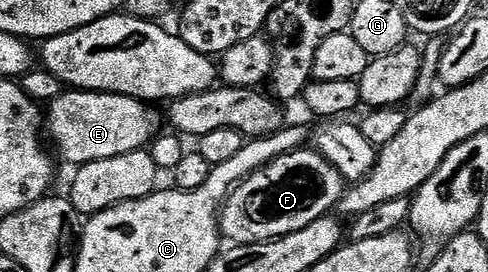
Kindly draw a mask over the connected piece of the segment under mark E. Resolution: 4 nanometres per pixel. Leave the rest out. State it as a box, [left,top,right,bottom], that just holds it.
[45,91,160,167]

